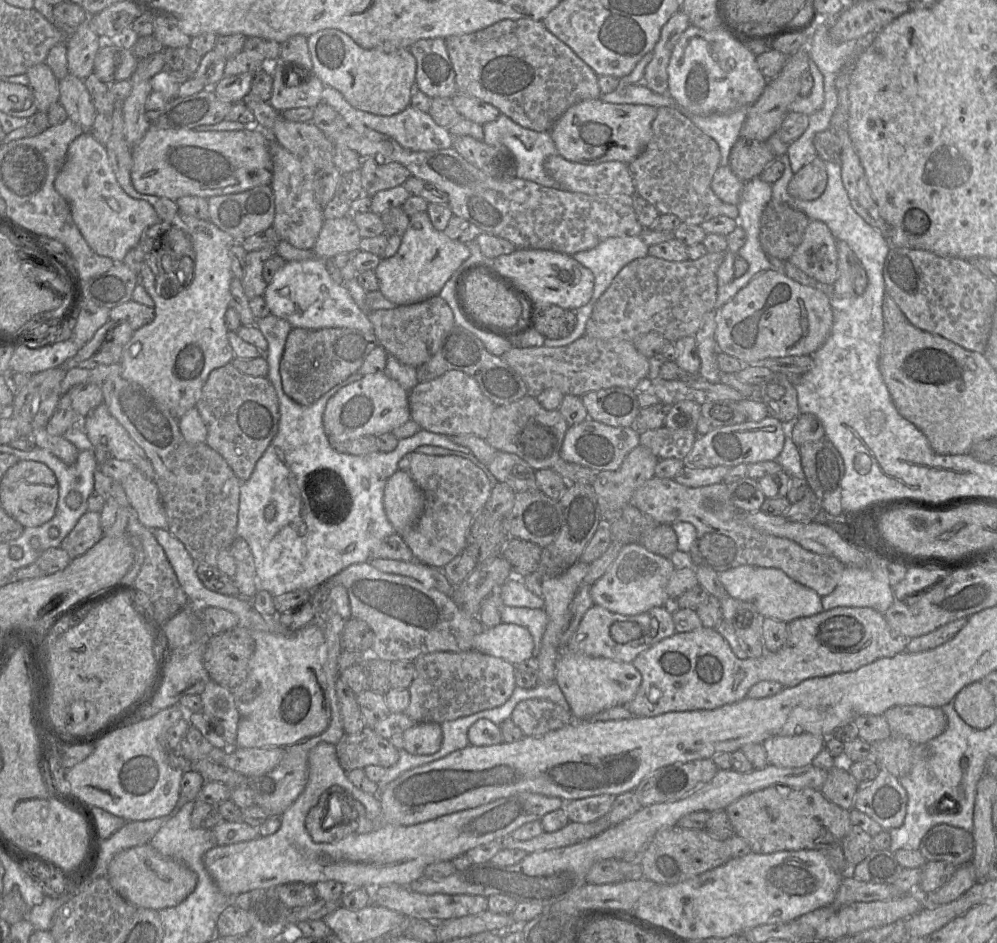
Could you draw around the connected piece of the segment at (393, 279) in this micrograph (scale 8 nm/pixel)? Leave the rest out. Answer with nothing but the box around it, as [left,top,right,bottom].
[374,211,470,306]

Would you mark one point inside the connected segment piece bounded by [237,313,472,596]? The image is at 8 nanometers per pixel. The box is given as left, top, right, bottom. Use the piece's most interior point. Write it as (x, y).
(307, 512)

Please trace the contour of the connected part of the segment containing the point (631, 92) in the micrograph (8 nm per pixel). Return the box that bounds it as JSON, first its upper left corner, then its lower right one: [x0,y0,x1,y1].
[599,84,678,108]

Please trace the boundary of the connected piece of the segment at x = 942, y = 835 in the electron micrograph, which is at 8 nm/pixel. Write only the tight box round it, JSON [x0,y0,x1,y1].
[918,824,973,867]

